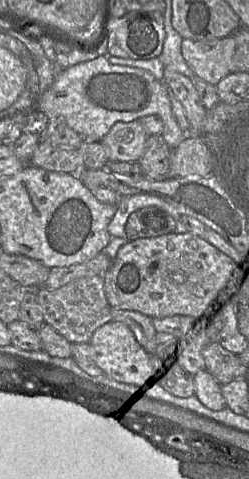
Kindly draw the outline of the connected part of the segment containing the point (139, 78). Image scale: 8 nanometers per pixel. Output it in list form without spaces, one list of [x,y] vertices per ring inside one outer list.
[[[104,55],[63,69],[51,87],[40,94],[35,108],[48,117],[63,117],[67,125],[88,141],[101,141],[116,122],[131,122],[143,116],[157,115],[163,123],[162,138],[170,148],[184,138],[171,109],[170,90],[163,80],[157,80],[144,69],[111,64]]]

